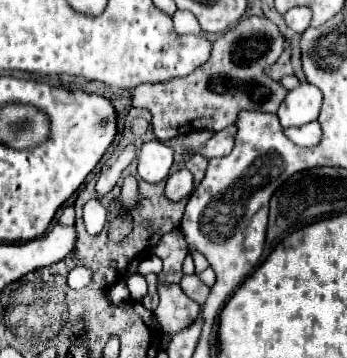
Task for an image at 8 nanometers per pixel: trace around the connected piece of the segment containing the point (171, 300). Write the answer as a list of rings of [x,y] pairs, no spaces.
[[[157,285],[157,291],[161,301],[155,309],[155,317],[165,333],[181,333],[185,325],[193,325],[193,321],[197,321],[201,307],[189,299],[179,285]]]

